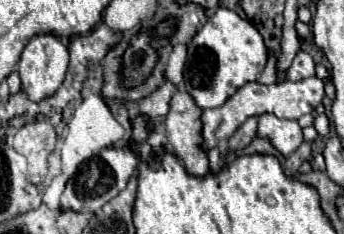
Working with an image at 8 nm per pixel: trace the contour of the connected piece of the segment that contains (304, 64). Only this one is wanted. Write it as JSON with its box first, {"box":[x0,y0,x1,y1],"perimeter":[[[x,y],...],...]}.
{"box":[288,51,314,81],"perimeter":[[[298,51],[298,55],[294,57],[294,61],[288,69],[288,79],[300,81],[300,79],[306,79],[306,77],[314,77],[314,59],[308,53]]]}

